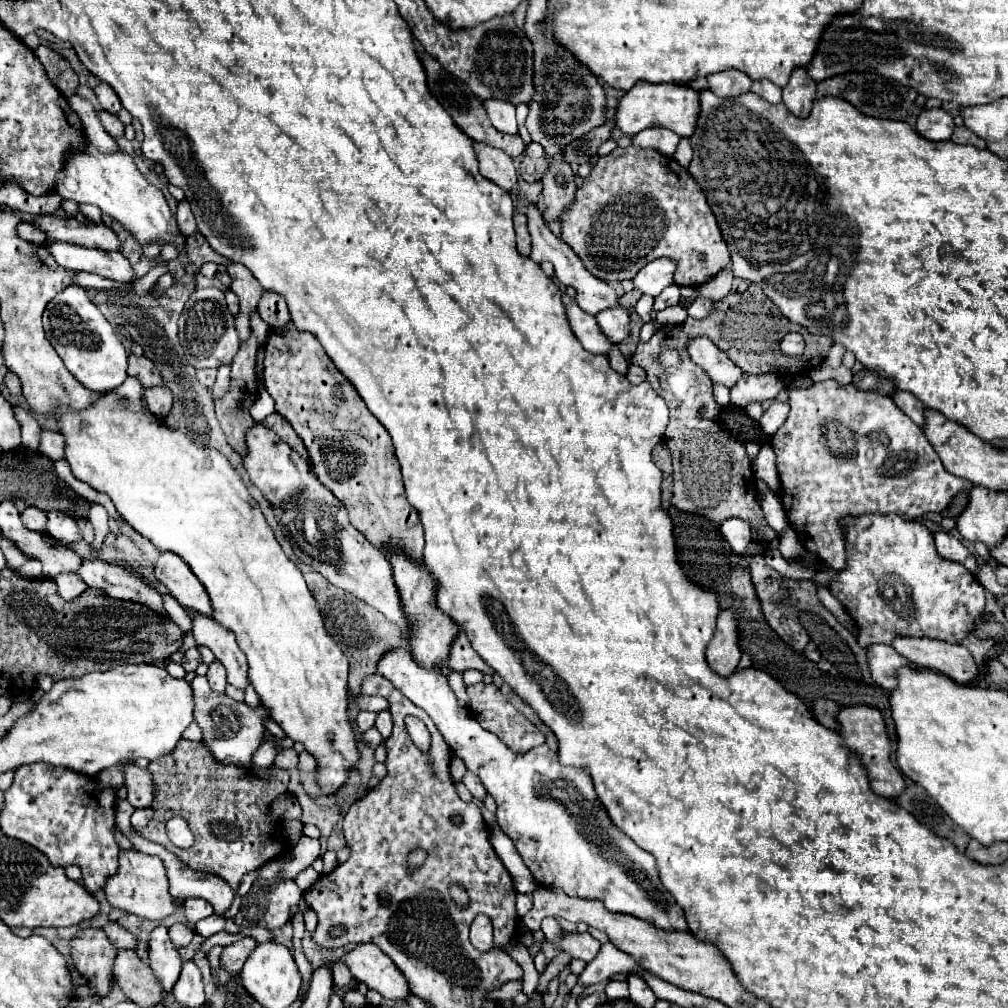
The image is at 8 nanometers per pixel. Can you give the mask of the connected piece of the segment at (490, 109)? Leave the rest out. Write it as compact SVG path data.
M482 100L482 106L496 130L504 134L518 134L514 104L506 104L504 100Z

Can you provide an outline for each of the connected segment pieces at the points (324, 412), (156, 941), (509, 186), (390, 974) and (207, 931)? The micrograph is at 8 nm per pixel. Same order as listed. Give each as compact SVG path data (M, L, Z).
M292 322L272 328L264 350L264 386L276 402L276 412L284 416L294 432L302 438L314 474L344 504L350 516L350 524L360 530L376 548L382 550L384 546L394 544L404 548L416 562L422 562L422 526L418 524L418 514L406 500L400 464L394 456L390 434L366 408L352 382L334 366L322 344L310 332L298 330Z
M158 926L150 932L148 958L150 958L150 968L158 974L162 986L170 992L180 976L182 958L178 954L178 950L174 948L174 944L170 942L168 928Z
M474 142L472 144L474 154L478 158L478 166L480 166L480 174L488 180L492 180L494 184L498 184L500 188L508 190L508 192L518 192L518 182L516 182L516 168L510 156L506 156L502 150Z
M358 944L352 952L344 954L342 960L358 982L368 984L368 988L388 1000L404 1002L412 994L406 976L376 944Z
M214 913L210 918L198 922L198 924L196 924L196 932L202 934L204 938L210 938L210 936L216 934L216 932L220 932L226 923L226 920L217 915L218 914Z

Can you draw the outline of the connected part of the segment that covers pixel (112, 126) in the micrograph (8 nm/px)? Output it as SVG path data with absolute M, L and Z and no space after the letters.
M100 112L100 122L106 124L106 132L110 136L124 136L124 124L118 120L118 116L108 114L108 112Z

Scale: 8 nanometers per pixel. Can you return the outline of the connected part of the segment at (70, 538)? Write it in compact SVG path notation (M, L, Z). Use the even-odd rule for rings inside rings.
M56 510L46 512L46 516L48 516L48 522L46 522L44 534L52 536L54 540L58 540L58 542L62 542L66 546L76 544L76 542L82 540L82 532L80 532L74 518L70 518L64 512L56 512Z

